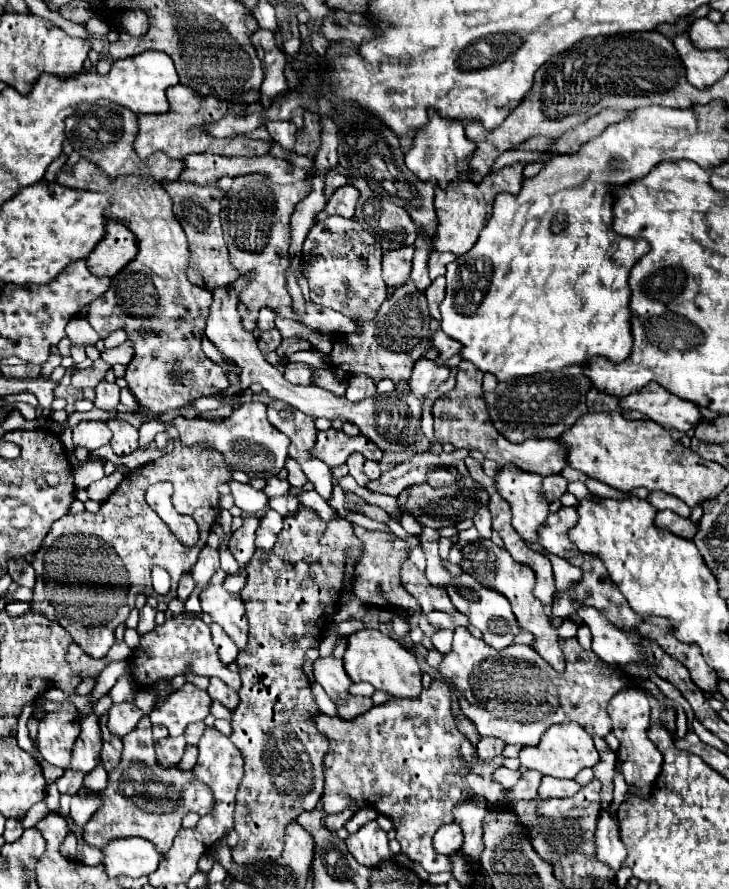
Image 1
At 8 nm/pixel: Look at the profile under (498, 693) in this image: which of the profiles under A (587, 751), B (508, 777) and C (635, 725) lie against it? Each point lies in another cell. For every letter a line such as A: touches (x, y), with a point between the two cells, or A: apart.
A: touches (573, 721)
B: apart
C: touches (608, 703)

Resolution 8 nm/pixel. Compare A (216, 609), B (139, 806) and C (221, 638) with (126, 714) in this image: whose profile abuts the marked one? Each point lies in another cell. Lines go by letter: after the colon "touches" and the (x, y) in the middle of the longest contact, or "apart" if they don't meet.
A: apart
B: touches (131, 730)
C: apart

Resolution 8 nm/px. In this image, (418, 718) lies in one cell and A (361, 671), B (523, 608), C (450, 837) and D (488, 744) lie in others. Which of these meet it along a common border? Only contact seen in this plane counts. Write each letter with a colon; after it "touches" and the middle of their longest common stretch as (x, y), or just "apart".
A: touches (406, 697)
B: apart
C: touches (432, 840)
D: touches (484, 759)

